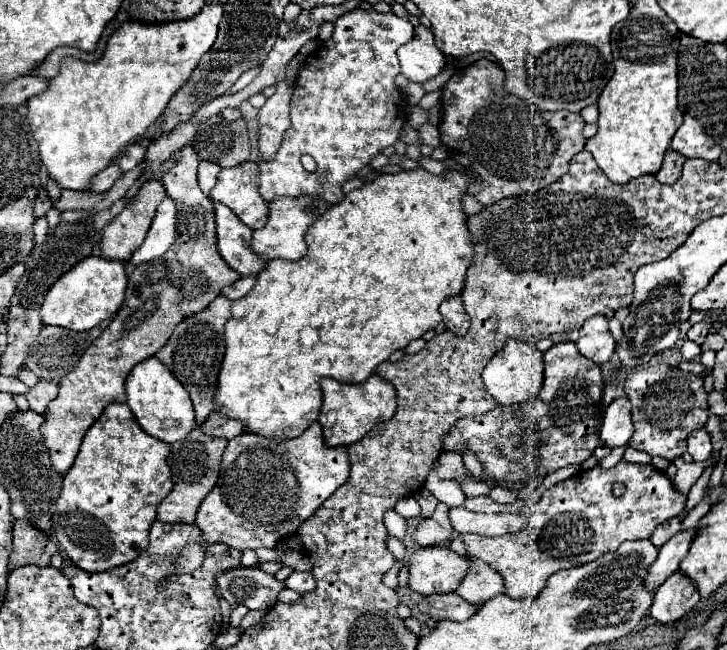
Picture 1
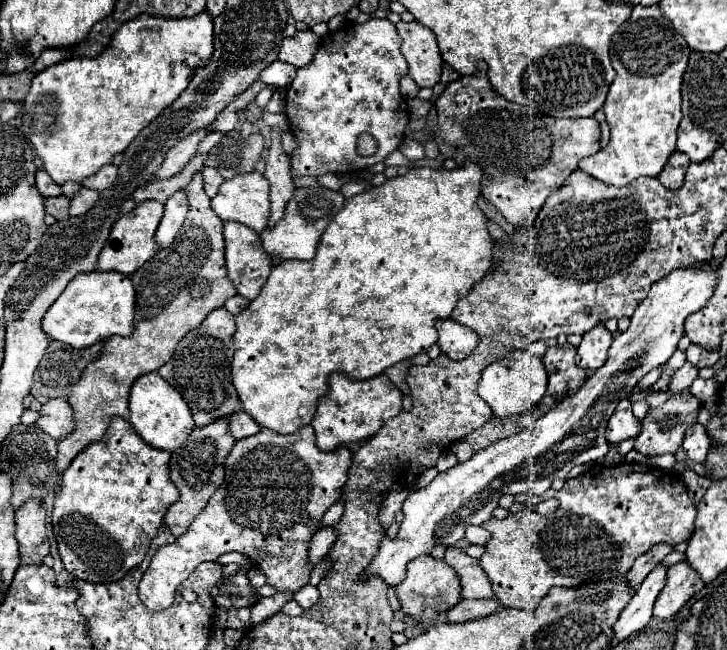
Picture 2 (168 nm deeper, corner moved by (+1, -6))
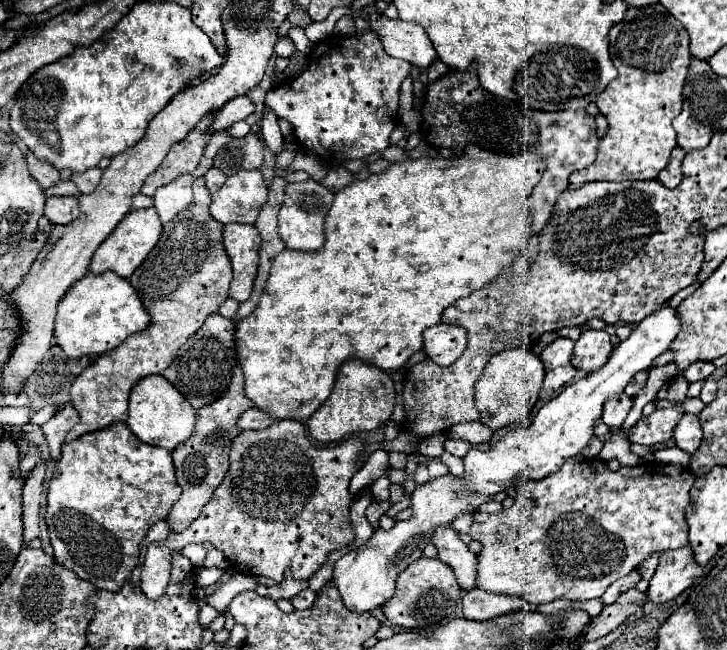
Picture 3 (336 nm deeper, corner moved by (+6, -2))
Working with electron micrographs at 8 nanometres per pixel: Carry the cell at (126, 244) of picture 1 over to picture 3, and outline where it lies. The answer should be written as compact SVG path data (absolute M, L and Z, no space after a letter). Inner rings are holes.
M154 208L132 210L132 214L128 214L128 218L124 218L124 222L120 222L120 226L116 226L116 230L108 236L108 242L100 244L100 250L96 250L96 254L92 256L90 272L102 274L112 270L122 278L130 278L132 272L146 260L150 250L156 246L160 234L162 234L162 224Z

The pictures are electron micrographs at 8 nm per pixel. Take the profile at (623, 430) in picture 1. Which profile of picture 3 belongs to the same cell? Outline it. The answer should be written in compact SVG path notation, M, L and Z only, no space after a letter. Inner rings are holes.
M622 392L616 398L608 398L608 402L604 402L602 420L608 424L608 428L620 428L630 408L632 408L632 398Z

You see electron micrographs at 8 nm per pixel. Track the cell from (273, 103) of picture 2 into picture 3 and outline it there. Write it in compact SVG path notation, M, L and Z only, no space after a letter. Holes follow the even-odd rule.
M270 108L264 110L264 120L262 120L260 128L262 128L260 132L262 132L262 140L266 142L266 146L274 154L282 152L284 138L282 138L282 132L280 132L280 126L278 126L278 116L274 114L274 110L270 110Z

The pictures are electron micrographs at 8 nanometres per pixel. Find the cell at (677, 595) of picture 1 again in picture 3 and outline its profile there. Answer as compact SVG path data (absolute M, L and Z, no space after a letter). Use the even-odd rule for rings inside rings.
M690 546L662 552L658 568L650 580L648 598L656 604L668 602L690 588L700 576L702 568L694 562Z

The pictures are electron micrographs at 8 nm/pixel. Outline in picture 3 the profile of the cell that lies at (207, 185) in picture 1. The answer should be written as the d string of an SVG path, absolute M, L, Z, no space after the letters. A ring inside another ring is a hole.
M210 168L206 174L204 174L204 180L206 180L206 188L210 190L210 194L218 192L218 188L226 182L226 176L218 170L218 168Z

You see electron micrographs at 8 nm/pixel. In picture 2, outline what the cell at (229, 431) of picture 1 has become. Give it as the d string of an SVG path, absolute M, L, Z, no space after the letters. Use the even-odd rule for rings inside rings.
M235 412L229 416L229 432L235 440L241 440L245 436L257 434L261 430L261 426L245 412Z

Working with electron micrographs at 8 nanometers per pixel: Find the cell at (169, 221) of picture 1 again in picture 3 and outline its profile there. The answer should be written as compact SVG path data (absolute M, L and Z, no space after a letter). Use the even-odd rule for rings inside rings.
M182 174L182 178L176 178L156 190L154 208L158 210L162 224L170 222L180 210L184 210L192 202L192 182L192 174Z

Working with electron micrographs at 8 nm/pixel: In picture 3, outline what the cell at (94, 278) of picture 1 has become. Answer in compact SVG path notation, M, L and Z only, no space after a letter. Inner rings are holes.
M88 272L58 302L54 334L58 338L58 346L68 358L100 356L118 348L130 334L146 330L150 326L150 320L150 314L144 310L136 290L130 286L128 280L120 278L114 272Z

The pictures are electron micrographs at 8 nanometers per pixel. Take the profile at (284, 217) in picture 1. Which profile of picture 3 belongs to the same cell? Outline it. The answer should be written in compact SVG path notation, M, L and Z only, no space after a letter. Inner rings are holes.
M316 180L288 184L286 200L278 216L278 232L290 250L318 250L324 246L324 218L330 210L334 194Z

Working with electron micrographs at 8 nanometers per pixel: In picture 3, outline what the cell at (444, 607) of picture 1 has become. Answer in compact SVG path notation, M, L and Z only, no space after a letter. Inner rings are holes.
M474 588L462 598L462 612L468 620L492 620L496 616L512 614L512 612L530 612L530 604L520 596L504 596L490 594L482 588Z

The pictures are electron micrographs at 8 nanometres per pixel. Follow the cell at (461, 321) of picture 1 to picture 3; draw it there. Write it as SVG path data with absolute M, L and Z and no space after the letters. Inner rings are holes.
M436 324L424 330L424 352L434 364L448 366L466 350L466 330L450 324Z

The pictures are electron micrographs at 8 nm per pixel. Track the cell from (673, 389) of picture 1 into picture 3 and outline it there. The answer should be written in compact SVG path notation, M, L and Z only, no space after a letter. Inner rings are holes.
M680 408L654 410L650 416L642 416L638 424L630 430L630 442L652 446L658 442L668 442L672 438L672 430L676 422L684 416Z

